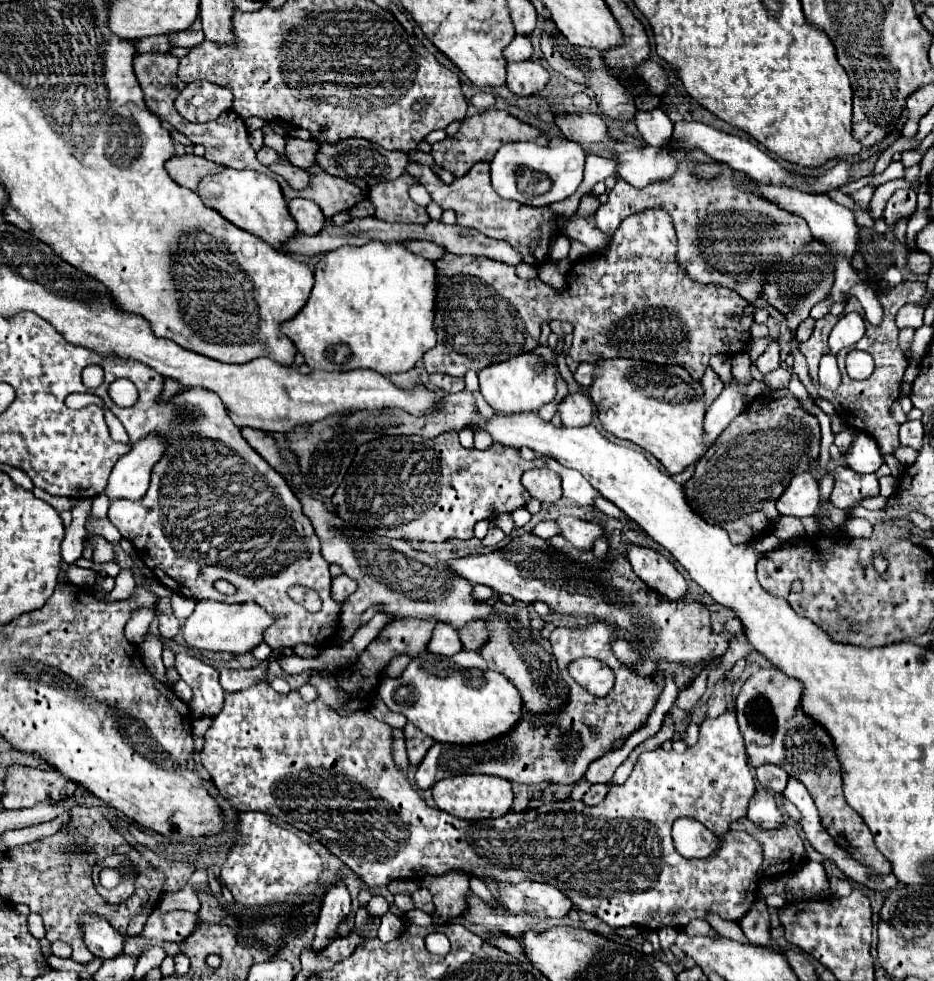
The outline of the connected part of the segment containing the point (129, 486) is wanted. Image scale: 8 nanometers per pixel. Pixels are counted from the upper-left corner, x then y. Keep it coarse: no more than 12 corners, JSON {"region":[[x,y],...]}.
{"region":[[160,437],[140,439],[114,465],[104,493],[110,501],[140,501]]}

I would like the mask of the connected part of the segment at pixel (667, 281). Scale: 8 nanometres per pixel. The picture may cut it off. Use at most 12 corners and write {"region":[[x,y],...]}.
{"region":[[662,209],[624,219],[568,287],[434,261],[428,373],[532,351],[680,365],[748,347],[754,305],[674,261]]}

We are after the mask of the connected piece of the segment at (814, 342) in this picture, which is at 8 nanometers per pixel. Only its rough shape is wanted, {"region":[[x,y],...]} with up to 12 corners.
{"region":[[826,315],[816,321],[800,353],[808,361],[812,383],[820,357],[830,353],[828,335],[840,317]]}

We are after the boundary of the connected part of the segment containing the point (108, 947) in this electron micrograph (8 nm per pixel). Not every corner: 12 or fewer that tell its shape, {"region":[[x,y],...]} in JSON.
{"region":[[82,913],[82,939],[92,955],[112,959],[124,937],[102,917]]}

